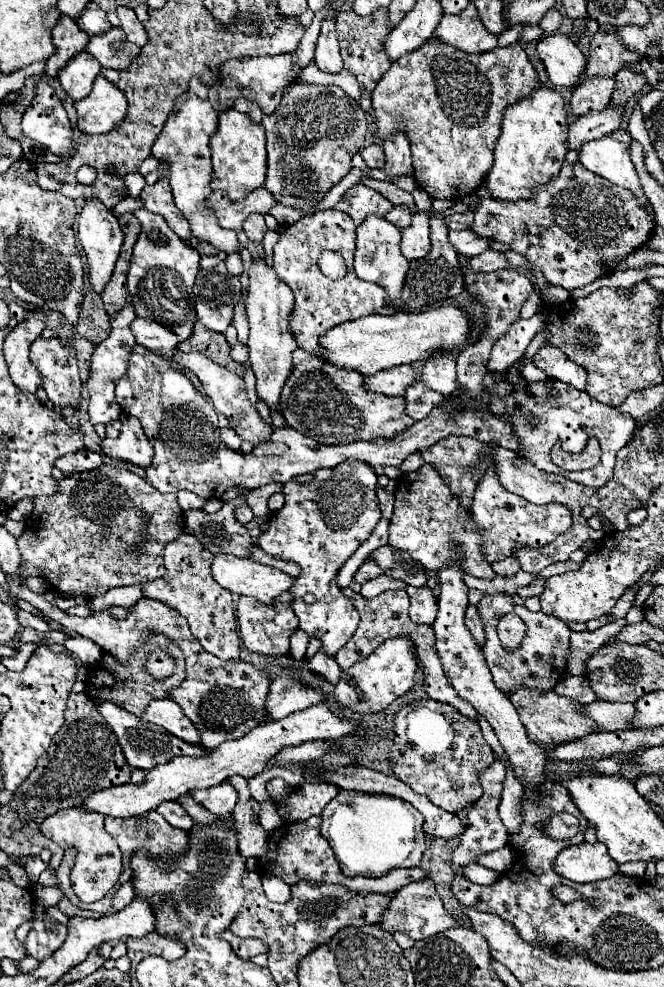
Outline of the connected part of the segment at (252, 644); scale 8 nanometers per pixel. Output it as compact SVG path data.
M241 596L237 602L237 622L241 630L243 644L247 650L263 654L263 656L287 656L289 654L289 636L297 630L297 616L293 614L289 604L261 604L249 596Z

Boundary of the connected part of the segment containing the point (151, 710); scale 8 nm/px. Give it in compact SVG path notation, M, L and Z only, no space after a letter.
M171 698L151 700L149 708L145 708L141 718L149 720L161 728L171 728L171 732L177 734L185 742L199 744L197 728L193 726L193 722L183 714L183 710Z

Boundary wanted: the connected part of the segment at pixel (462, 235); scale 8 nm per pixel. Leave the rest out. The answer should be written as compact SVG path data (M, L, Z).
M471 228L461 230L461 232L449 230L449 242L453 244L453 248L459 256L467 256L467 258L477 256L489 248L489 240L477 236Z

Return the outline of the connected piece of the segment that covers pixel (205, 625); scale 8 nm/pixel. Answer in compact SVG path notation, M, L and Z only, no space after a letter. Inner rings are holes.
M183 532L177 540L169 542L163 550L163 558L167 562L167 574L165 584L143 584L143 596L159 600L163 604L169 604L171 608L179 610L193 632L197 636L199 644L215 654L221 660L237 660L239 656L239 638L235 632L235 616L233 616L233 594L225 588L221 588L209 570L209 562L213 554L209 554L201 542L189 534Z

